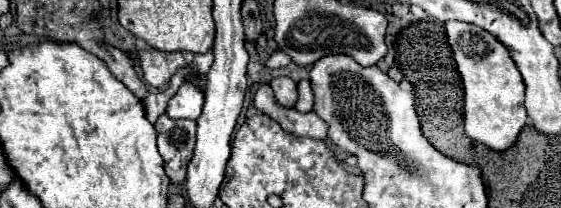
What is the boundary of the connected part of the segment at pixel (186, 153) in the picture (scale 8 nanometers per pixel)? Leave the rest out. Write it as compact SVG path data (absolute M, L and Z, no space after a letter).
M162 114L156 120L158 150L164 158L164 170L172 184L184 184L186 166L196 144L196 122L194 120L170 120Z

